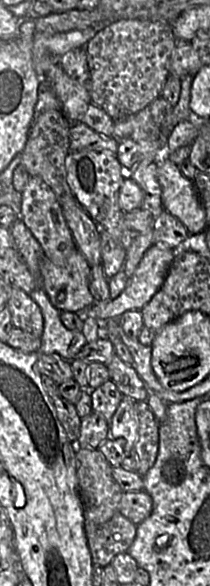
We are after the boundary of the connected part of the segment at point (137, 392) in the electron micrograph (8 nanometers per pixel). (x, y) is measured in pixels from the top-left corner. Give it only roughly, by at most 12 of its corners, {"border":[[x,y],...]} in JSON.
{"border":[[115,354],[107,367],[123,396],[148,399],[149,390],[133,366]]}

